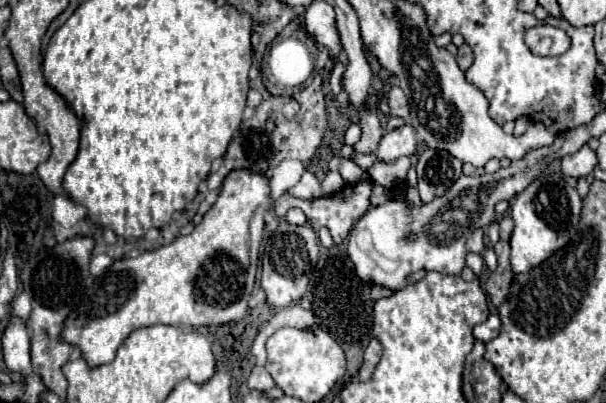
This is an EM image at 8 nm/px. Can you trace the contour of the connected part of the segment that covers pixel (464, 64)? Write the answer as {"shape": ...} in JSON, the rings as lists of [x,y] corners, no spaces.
{"shape":[[[461,44],[457,48],[457,62],[459,62],[461,70],[467,70],[473,64],[473,52],[471,52],[471,48],[467,44]]]}

